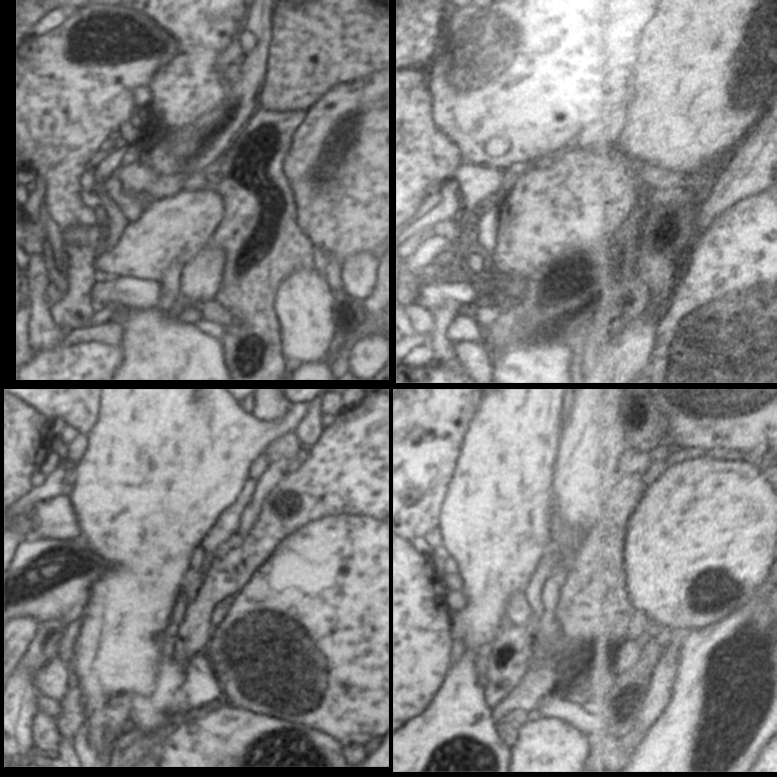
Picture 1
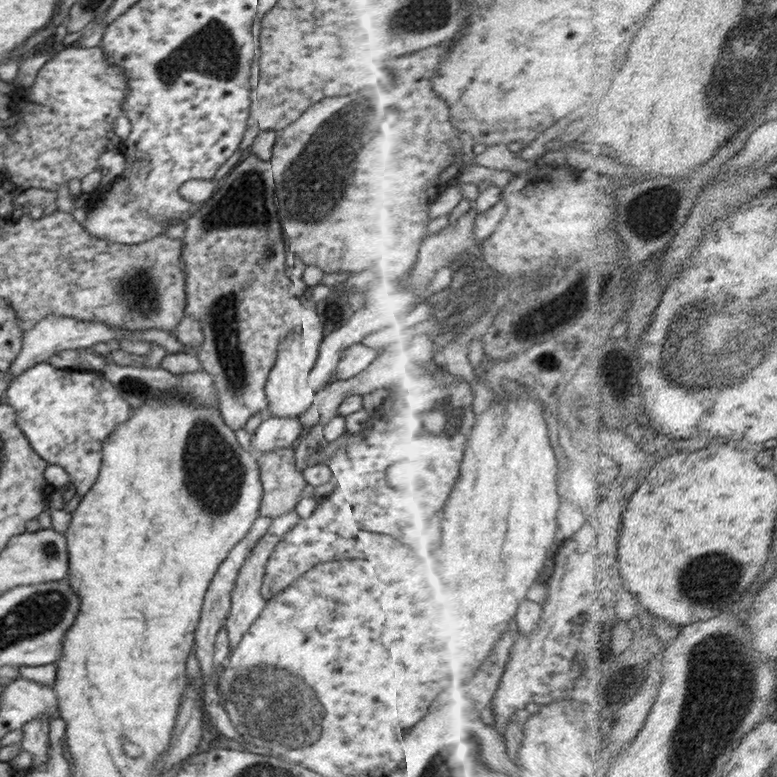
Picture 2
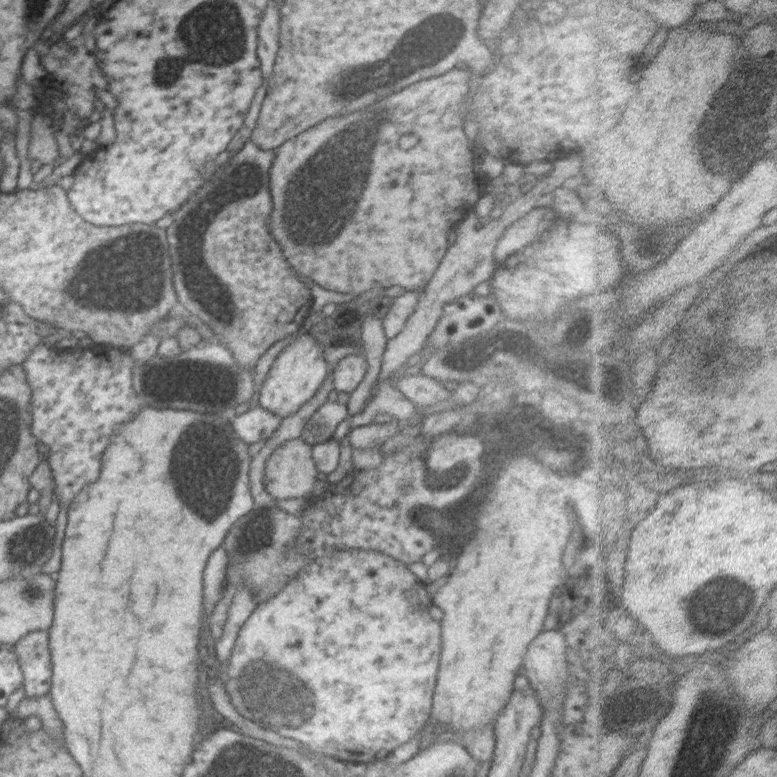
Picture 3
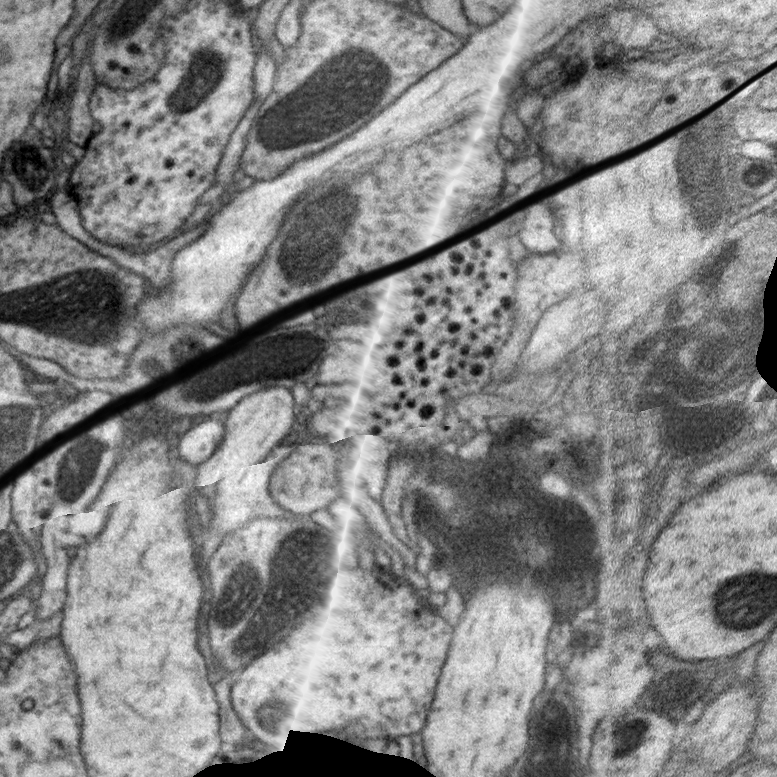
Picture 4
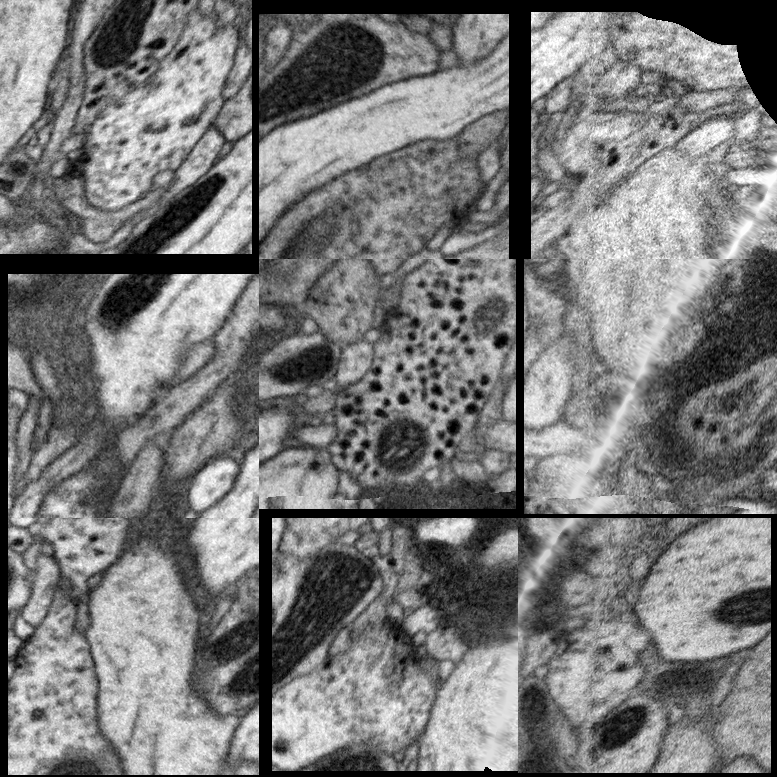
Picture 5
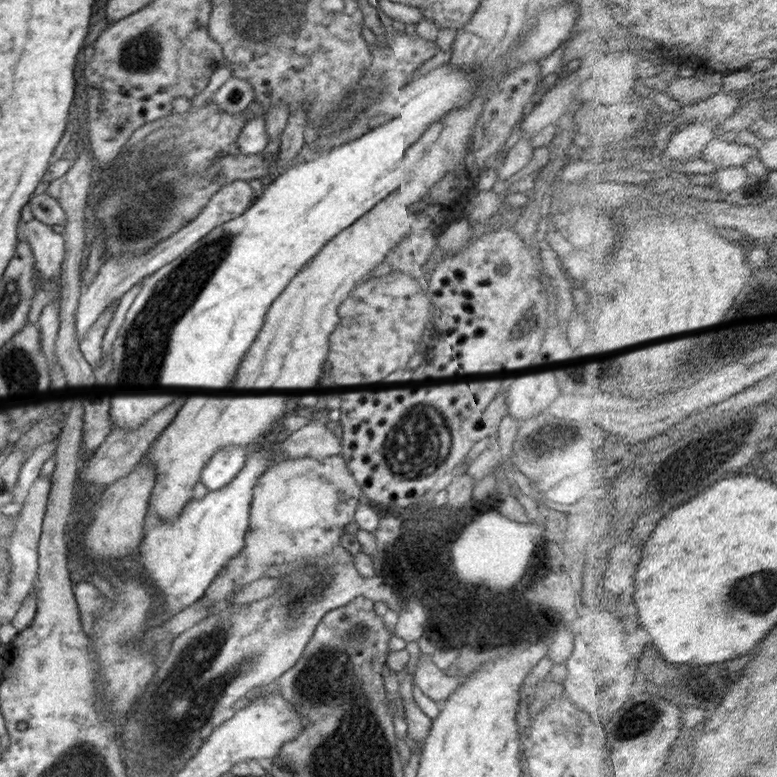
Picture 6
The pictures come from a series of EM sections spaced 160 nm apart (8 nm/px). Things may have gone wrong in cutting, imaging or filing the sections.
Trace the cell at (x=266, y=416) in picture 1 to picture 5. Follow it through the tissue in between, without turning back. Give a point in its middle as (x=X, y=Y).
(x=297, y=489)

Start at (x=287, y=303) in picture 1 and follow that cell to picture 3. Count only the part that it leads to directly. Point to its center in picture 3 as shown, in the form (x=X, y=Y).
(x=298, y=372)

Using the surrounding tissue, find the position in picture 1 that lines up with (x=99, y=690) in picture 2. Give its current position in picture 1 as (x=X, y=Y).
(x=99, y=656)

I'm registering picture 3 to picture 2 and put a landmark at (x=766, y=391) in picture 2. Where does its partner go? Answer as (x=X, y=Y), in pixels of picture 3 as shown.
(x=770, y=415)

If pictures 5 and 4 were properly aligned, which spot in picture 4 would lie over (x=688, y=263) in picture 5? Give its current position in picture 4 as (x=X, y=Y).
(x=676, y=255)

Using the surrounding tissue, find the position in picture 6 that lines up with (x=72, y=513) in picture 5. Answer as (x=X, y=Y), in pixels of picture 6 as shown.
(x=88, y=474)

